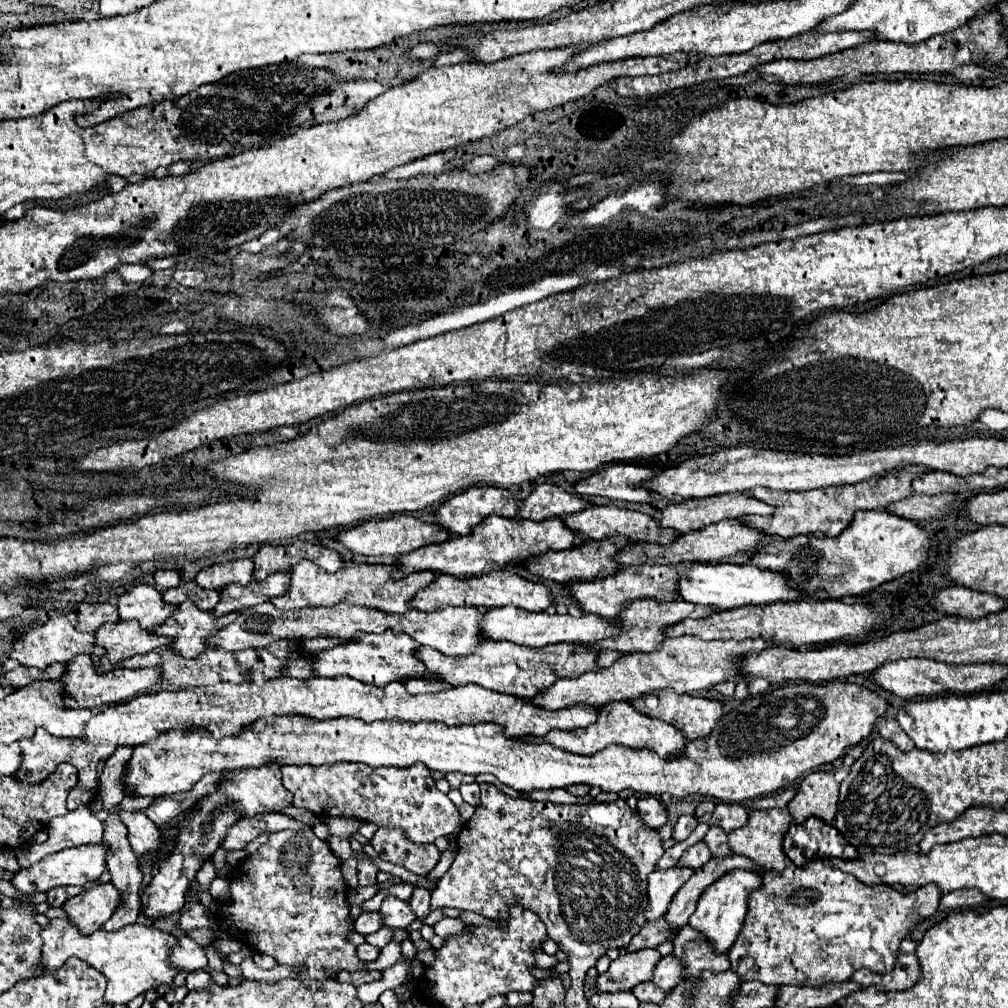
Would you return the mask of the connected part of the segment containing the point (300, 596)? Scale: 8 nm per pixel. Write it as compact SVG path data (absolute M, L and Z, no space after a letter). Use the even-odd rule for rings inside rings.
M301 561L291 569L291 587L285 595L273 597L271 603L277 609L289 609L289 611L299 611L309 607L319 607L319 605L335 605L339 601L353 601L359 605L369 605L387 613L405 613L411 609L411 601L417 595L417 591L429 587L433 579L439 575L435 571L421 571L407 575L403 579L393 579L393 573L397 571L397 565L353 565L353 567L343 567L337 573L325 573L319 565L313 561Z

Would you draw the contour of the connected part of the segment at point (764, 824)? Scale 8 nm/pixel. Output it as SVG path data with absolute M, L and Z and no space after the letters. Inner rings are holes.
M771 809L771 811L751 811L749 821L745 827L739 827L729 833L729 847L735 855L743 855L755 863L755 867L765 871L783 871L785 869L785 853L783 853L783 835L789 829L793 819L789 817L787 809Z

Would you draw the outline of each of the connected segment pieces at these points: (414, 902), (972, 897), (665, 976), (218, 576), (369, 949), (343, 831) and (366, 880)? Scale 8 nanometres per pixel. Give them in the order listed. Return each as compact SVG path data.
M415 887L413 895L411 895L411 909L417 915L417 919L425 919L429 915L429 897L431 893L423 887Z
M961 889L947 893L939 901L939 911L953 911L953 909L963 909L963 907L973 907L985 901L985 895L979 893L979 889Z
M673 955L663 957L655 969L653 969L653 979L651 983L655 983L659 989L663 989L665 993L669 993L675 985L681 983L681 965L677 965L677 959Z
M235 559L229 563L221 563L221 565L215 563L215 565L199 571L195 581L203 589L221 589L229 583L247 585L253 581L253 571L255 571L255 565L251 559Z
M363 943L363 945L357 947L357 957L363 959L363 961L375 961L379 957L379 953L381 953L381 949L373 947L369 943Z
M331 817L325 819L325 825L329 827L329 835L337 835L341 839L353 839L355 833L359 833L361 821L357 819L343 819L343 817Z
M359 859L359 885L375 885L379 867L371 859Z

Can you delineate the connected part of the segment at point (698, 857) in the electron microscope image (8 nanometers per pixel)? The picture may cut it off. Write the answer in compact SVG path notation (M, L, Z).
M705 841L695 843L693 847L689 847L681 859L679 859L679 867L689 867L689 869L699 869L701 865L705 865L711 859L711 853L705 845Z

